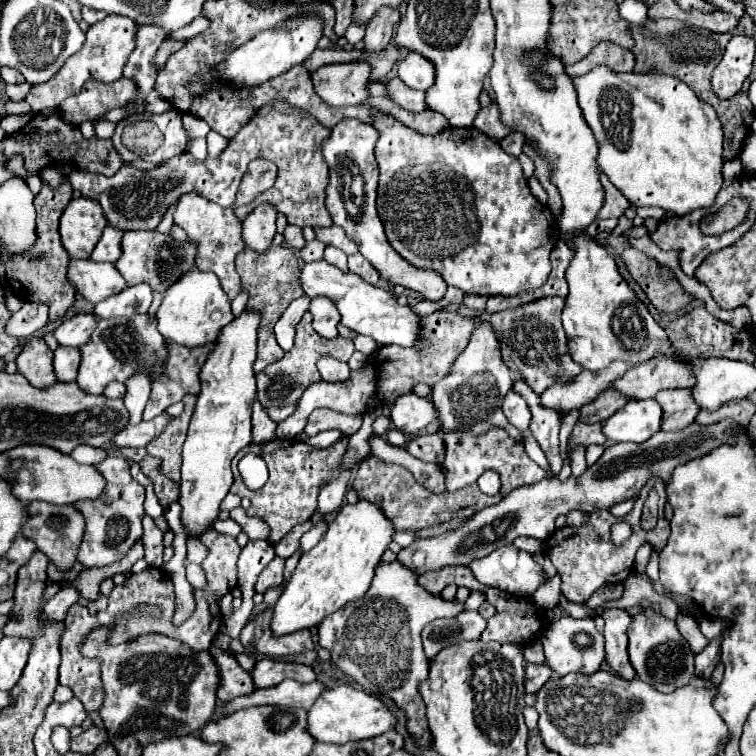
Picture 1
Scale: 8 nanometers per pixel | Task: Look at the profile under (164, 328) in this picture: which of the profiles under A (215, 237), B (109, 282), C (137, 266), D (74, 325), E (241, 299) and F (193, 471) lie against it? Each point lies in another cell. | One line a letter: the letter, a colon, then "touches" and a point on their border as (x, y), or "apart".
A: touches (217, 279)
B: apart
C: touches (179, 278)
D: apart
E: touches (231, 310)
F: touches (221, 329)

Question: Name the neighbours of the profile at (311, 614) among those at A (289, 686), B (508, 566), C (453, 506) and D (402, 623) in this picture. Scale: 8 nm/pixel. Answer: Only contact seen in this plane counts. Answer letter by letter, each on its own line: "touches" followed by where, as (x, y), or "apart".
A: apart
B: apart
C: touches (381, 510)
D: touches (336, 611)

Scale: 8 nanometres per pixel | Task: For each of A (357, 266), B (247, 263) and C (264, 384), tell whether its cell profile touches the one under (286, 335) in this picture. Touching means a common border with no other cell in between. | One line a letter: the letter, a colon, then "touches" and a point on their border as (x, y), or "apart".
A: apart
B: touches (284, 311)
C: touches (294, 331)

